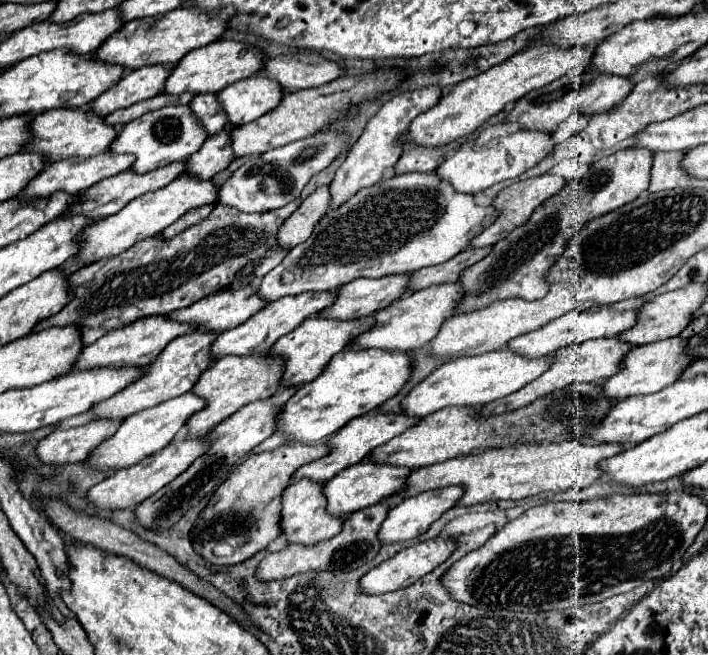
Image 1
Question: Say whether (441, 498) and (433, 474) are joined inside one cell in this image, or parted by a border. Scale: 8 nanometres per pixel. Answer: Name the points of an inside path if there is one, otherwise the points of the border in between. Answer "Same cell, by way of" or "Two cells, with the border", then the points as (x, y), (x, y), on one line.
Two cells, with the border (401, 501), (420, 493), (443, 489), (449, 486), (460, 486), (463, 489), (463, 495), (456, 501), (455, 506)

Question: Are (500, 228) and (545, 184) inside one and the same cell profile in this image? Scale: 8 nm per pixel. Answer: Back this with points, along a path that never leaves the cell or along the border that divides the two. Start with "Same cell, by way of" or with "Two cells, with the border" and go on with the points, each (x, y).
Same cell, by way of (514, 215), (531, 188)

